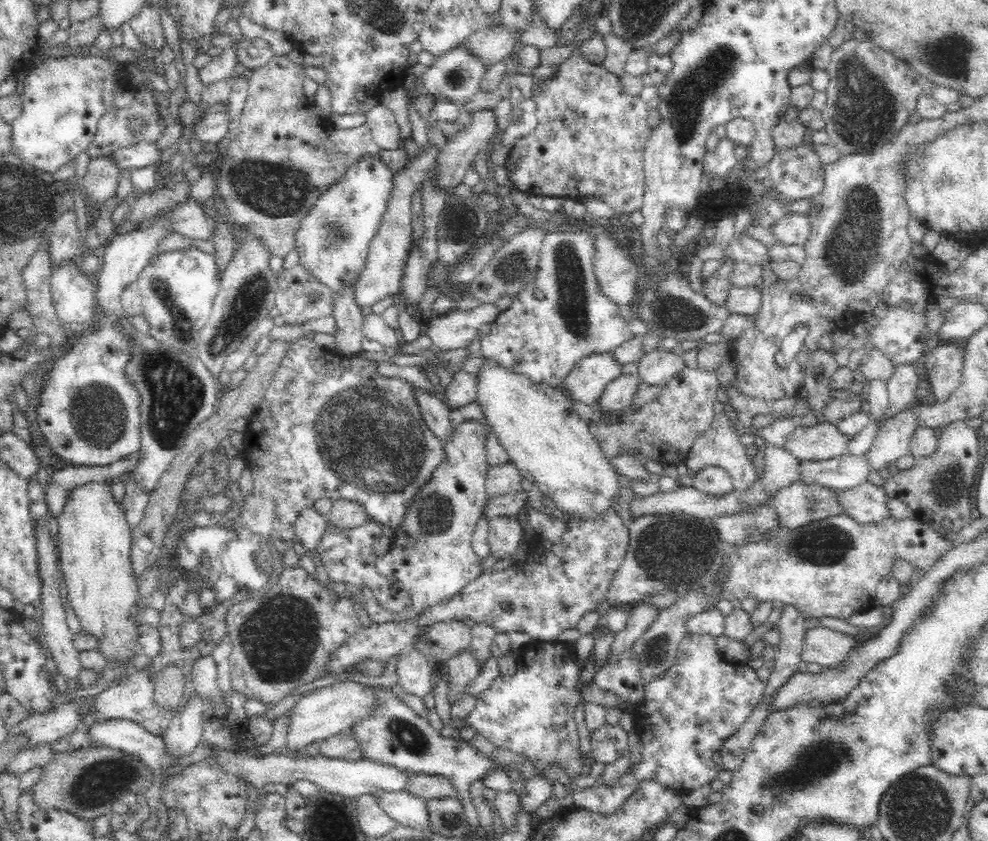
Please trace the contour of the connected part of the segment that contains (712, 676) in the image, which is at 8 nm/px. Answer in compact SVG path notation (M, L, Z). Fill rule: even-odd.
M687 633L677 649L673 666L664 670L660 676L648 680L644 684L644 690L642 700L632 711L634 731L640 743L640 760L636 762L634 768L628 769L610 786L606 786L601 779L598 779L592 787L574 788L569 794L576 808L582 807L592 812L606 814L614 812L632 795L638 783L648 778L675 788L676 791L696 789L708 784L716 778L718 770L712 762L712 754L718 751L722 743L748 720L762 698L764 683L760 681L756 671L746 663L734 666L725 662L715 644L715 638Z

